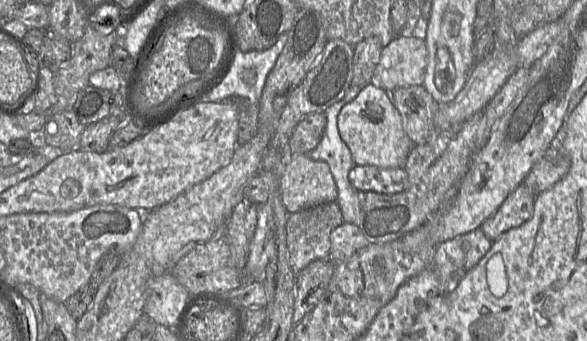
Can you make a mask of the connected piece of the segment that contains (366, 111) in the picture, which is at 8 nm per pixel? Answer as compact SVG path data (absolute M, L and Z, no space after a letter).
M375 81L362 88L355 99L343 106L338 114L337 126L340 137L350 149L357 166L404 167L413 148L403 129L401 116L393 104L390 92Z

